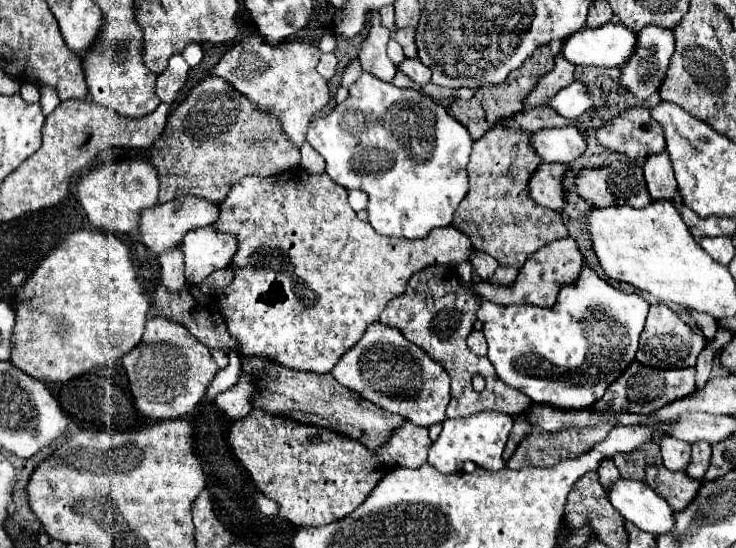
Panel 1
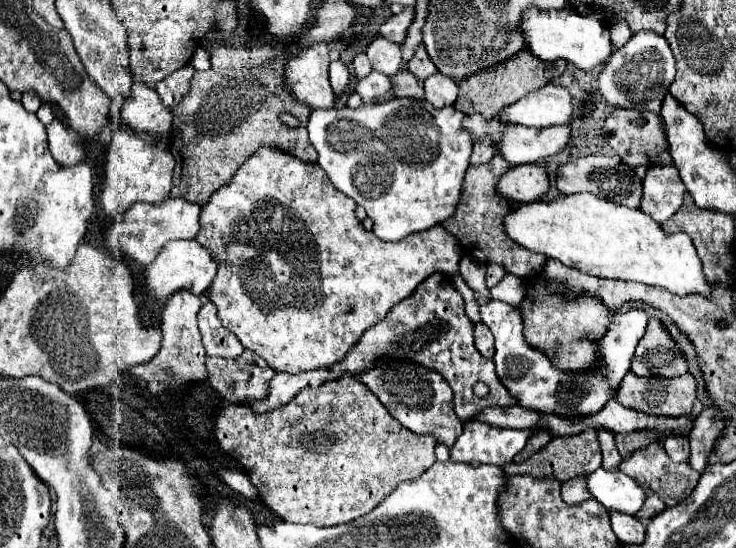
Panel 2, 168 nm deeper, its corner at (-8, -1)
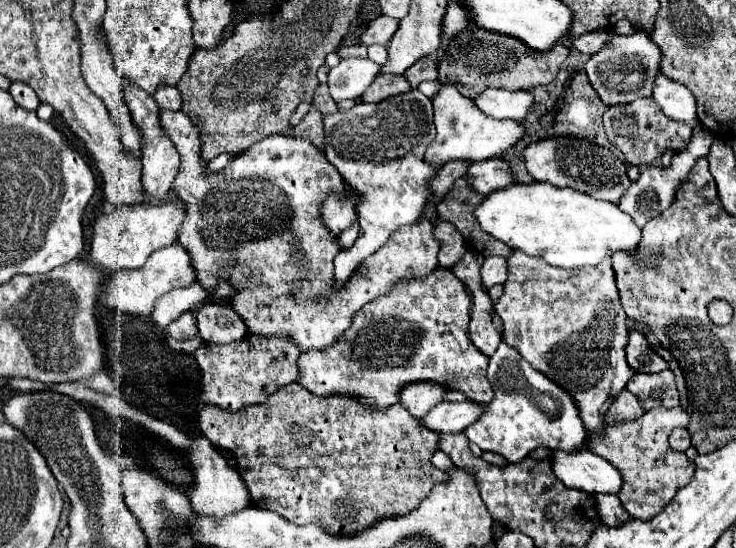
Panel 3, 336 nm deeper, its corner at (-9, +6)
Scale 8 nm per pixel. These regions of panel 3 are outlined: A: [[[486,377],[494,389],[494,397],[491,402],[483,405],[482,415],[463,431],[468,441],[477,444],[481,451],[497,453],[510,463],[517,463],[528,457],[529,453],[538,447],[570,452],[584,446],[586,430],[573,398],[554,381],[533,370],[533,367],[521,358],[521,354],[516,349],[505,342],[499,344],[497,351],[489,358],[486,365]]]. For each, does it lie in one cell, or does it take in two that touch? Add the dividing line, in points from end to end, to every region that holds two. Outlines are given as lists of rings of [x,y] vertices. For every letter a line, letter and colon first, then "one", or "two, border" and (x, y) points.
A: one

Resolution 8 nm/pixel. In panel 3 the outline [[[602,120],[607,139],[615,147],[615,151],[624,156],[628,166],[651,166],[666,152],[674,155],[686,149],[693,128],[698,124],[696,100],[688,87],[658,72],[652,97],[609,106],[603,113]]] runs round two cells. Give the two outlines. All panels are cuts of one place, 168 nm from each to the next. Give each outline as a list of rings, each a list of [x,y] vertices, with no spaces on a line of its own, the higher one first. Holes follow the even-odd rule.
[[[658,72],[653,84],[652,99],[667,117],[685,122],[691,128],[698,124],[696,100],[689,88],[679,81],[673,81]]]
[[[652,97],[609,106],[603,113],[602,120],[607,139],[615,147],[615,151],[624,156],[628,166],[638,168],[651,166],[666,152],[671,155],[681,153],[686,149],[693,132],[693,128],[687,123],[667,117]]]

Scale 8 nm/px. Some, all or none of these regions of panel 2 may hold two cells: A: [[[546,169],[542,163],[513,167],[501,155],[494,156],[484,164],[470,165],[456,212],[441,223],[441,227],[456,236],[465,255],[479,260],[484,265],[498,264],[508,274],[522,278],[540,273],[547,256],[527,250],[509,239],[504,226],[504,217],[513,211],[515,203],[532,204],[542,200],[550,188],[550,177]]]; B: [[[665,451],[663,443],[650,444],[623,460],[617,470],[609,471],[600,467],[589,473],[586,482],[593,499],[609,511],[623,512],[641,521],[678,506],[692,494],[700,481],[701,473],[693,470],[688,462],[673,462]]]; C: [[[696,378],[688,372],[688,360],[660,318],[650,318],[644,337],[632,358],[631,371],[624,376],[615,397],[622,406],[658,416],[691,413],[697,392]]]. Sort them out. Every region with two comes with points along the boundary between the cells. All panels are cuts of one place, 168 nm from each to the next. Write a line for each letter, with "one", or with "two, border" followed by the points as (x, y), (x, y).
A: two, border (513, 167), (497, 183), (497, 189), (513, 204)
B: two, border (618, 469), (632, 477), (646, 493), (642, 509), (634, 516)
C: two, border (631, 370), (635, 375), (659, 375), (663, 377), (674, 377), (687, 372)

